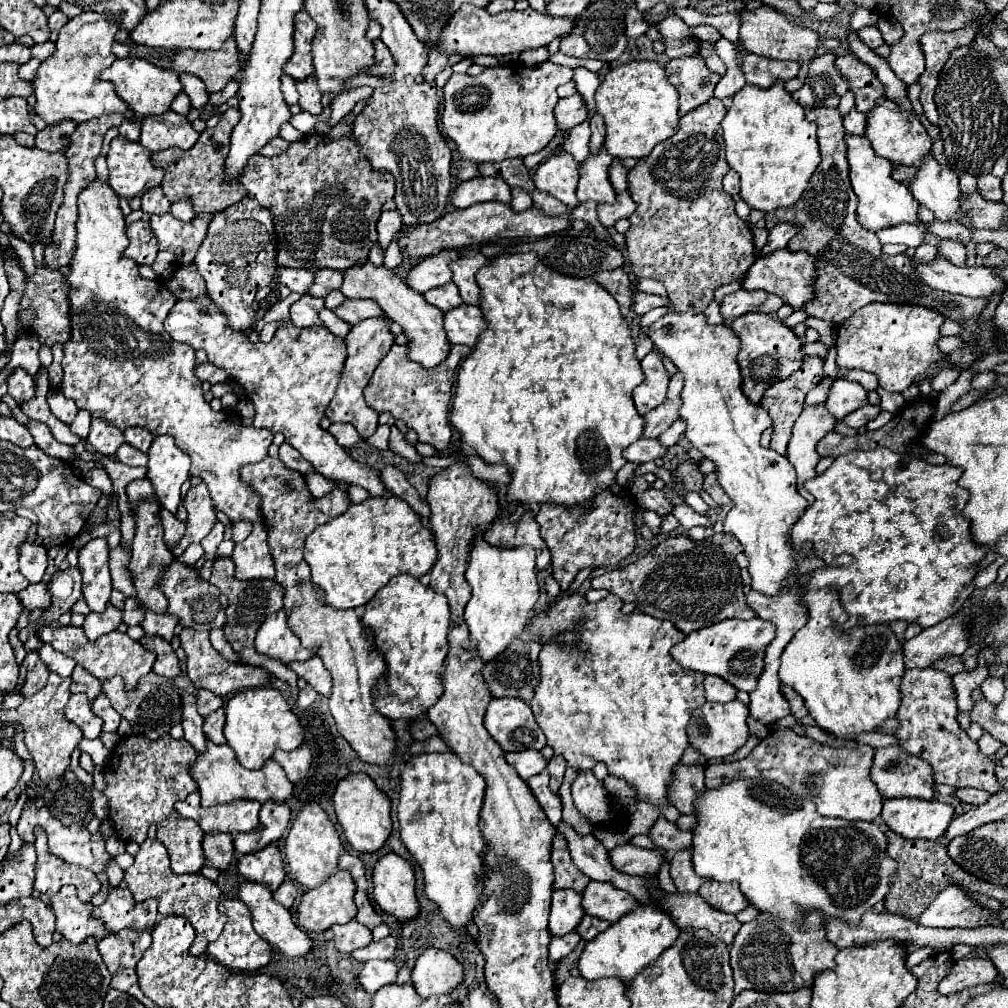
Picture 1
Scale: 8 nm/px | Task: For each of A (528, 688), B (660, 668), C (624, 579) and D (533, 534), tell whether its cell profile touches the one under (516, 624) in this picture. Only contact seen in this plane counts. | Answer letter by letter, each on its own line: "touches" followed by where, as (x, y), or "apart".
A: touches (502, 651)
B: touches (530, 621)
C: apart
D: touches (513, 547)

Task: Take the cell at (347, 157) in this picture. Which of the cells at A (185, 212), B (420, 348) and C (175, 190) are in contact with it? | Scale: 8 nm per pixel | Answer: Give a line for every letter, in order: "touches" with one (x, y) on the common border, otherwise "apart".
A: apart
B: touches (355, 265)
C: touches (244, 188)

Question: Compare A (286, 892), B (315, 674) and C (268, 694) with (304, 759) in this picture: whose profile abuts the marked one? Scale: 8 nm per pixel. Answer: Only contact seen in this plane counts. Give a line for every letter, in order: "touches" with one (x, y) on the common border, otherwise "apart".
A: apart
B: apart
C: touches (285, 750)

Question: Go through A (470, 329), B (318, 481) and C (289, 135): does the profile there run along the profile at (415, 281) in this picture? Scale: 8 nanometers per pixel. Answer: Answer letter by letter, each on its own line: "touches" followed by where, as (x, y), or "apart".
A: apart
B: apart
C: apart

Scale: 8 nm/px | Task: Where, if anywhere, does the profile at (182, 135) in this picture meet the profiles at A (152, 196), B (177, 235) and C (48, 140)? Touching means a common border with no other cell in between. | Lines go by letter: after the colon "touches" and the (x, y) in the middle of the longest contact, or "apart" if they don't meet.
A: apart
B: apart
C: apart

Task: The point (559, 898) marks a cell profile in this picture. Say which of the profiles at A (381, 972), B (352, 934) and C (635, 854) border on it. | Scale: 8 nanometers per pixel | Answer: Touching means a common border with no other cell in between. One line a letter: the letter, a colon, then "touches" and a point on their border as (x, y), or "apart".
A: apart
B: apart
C: apart

